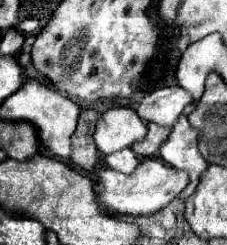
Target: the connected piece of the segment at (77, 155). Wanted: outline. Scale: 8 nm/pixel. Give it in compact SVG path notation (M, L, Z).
M82 110L80 112L80 120L78 120L78 128L72 136L72 162L78 164L84 170L92 170L96 160L98 160L98 148L94 144L94 126L96 120L100 120L100 112L98 110Z

